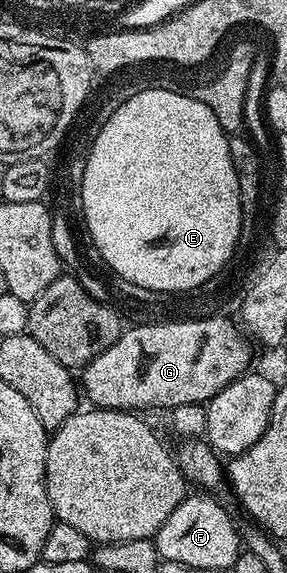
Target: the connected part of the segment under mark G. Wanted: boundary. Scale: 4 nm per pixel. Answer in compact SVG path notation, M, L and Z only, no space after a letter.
M221 316L126 328L120 339L107 347L107 351L95 355L95 359L80 370L79 385L84 400L86 397L90 406L99 409L126 411L172 411L187 403L208 403L215 394L223 391L223 387L227 387L227 383L247 372L249 360L253 357L246 334Z

